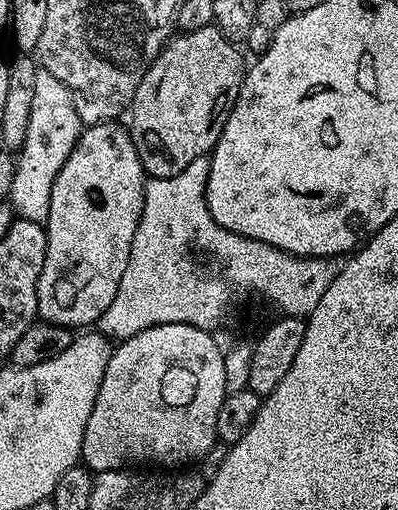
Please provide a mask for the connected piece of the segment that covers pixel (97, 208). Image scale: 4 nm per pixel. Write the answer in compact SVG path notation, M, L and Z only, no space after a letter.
M124 123L90 124L82 131L77 143L73 145L67 162L63 162L63 170L59 170L59 174L55 178L55 186L51 190L51 210L47 221L47 254L37 283L37 314L42 321L61 324L64 328L77 330L80 324L96 325L100 321L101 315L107 310L107 306L111 306L111 298L115 298L115 290L119 290L123 270L127 270L127 258L131 258L131 242L135 238L135 230L139 226L139 218L143 214L146 179L145 168L139 162L139 154L131 142L129 129Z

